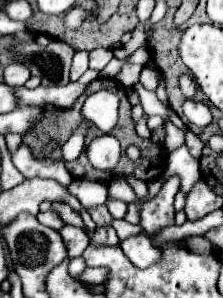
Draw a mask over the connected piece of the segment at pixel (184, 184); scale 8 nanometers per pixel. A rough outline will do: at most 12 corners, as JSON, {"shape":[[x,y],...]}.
{"shape":[[187,146],[173,150],[163,176],[177,174],[189,194],[201,180],[199,160]]}

